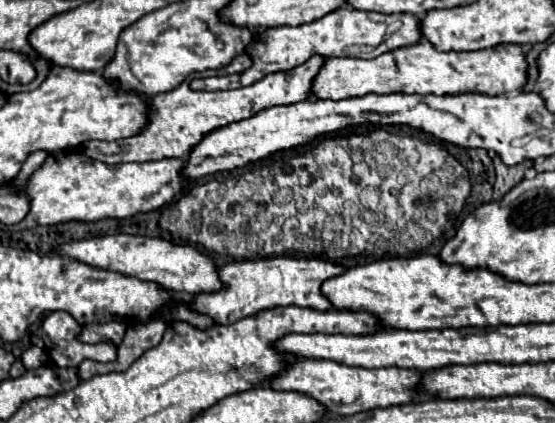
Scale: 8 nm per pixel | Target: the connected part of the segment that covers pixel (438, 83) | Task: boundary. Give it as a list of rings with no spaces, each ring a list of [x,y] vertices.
[[[419,41],[409,47],[387,51],[375,59],[351,59],[329,57],[321,65],[313,79],[311,93],[317,99],[351,99],[369,93],[433,93],[433,95],[461,95],[461,93],[485,93],[503,95],[519,91],[527,81],[527,61],[519,45],[497,45],[483,51],[437,51],[429,41]]]

